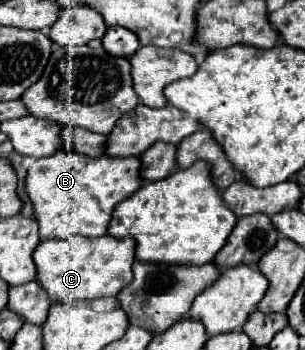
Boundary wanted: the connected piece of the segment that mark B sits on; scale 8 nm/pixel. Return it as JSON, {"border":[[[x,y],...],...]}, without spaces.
{"border":[[[60,150],[54,156],[48,158],[38,158],[26,176],[26,192],[34,204],[36,210],[36,220],[40,224],[40,234],[42,238],[68,238],[72,234],[82,234],[82,236],[104,236],[112,218],[112,210],[118,202],[124,198],[132,196],[144,182],[140,176],[142,162],[138,156],[126,156],[126,158],[116,158],[116,156],[100,156],[100,158],[90,158],[86,154],[76,154],[76,152],[66,152]]]}

